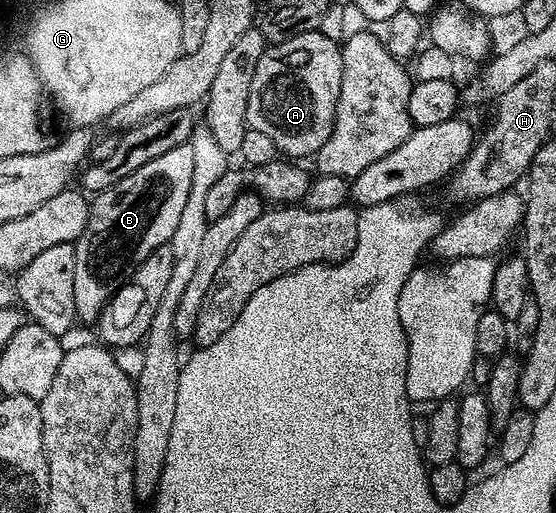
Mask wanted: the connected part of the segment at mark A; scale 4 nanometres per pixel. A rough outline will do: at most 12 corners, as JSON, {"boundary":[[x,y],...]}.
{"boundary":[[304,32],[255,66],[249,127],[316,157],[337,116],[338,41]]}

